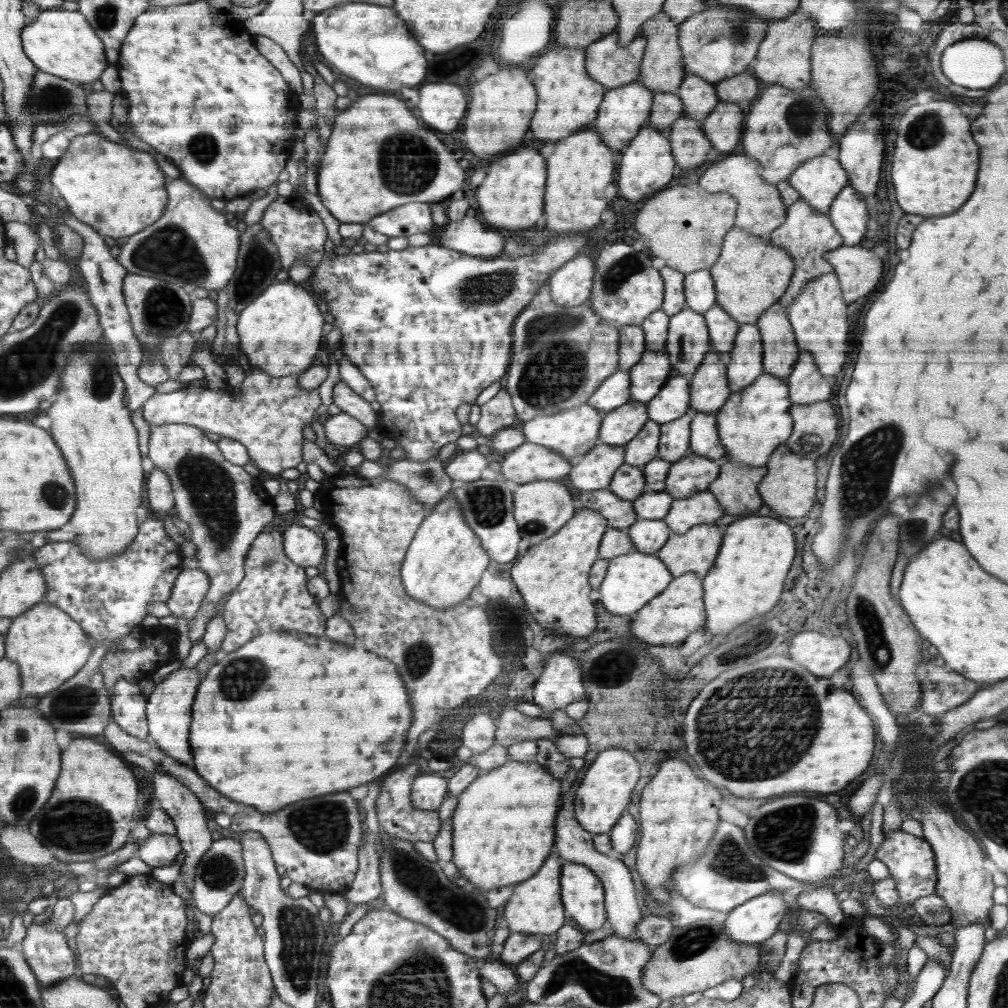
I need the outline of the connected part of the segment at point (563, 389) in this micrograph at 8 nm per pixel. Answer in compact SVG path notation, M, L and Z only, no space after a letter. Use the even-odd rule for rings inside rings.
M543 286L533 301L522 311L513 328L512 364L506 373L503 388L511 396L517 418L526 423L534 418L558 414L588 402L606 378L612 377L620 368L619 332L618 326L605 322L589 301L580 308L558 306L553 301L551 287Z

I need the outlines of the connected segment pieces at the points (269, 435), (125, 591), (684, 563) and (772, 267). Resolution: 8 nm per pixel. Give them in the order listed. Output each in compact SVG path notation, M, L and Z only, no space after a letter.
M250 366L250 373L244 377L240 395L227 386L223 390L210 390L207 386L202 392L179 389L168 393L155 392L139 410L141 420L149 425L170 425L175 423L197 426L207 434L218 434L224 438L233 439L243 444L251 461L260 471L270 474L280 474L280 470L294 468L302 460L302 428L310 427L310 420L320 408L318 389L305 390L300 386L299 376L282 376L276 378L266 374L266 371Z
M151 512L141 524L141 532L124 554L94 562L82 554L79 544L70 540L49 541L38 549L37 560L47 578L45 601L61 607L76 619L88 637L97 642L112 640L107 653L120 651L119 639L129 636L144 620L146 606L151 602L168 602L182 570L181 548L166 532L165 516Z
M710 523L693 526L684 534L672 532L669 541L657 550L657 558L666 558L666 567L674 570L673 578L694 572L703 579L714 567L726 529Z
M734 225L727 232L718 260L709 268L709 271L715 284L716 304L721 306L740 325L757 324L760 315L785 293L794 272L794 261L789 256L788 250L775 246L768 240L768 237L748 235L747 232Z

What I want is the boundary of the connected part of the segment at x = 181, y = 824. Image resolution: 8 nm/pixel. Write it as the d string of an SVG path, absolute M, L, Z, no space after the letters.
M154 773L152 798L156 806L166 811L166 814L173 820L176 836L181 842L181 849L186 854L184 863L180 869L180 875L176 883L177 887L187 893L186 890L192 890L195 885L196 870L198 864L201 862L201 857L208 852L210 845L213 844L210 838L210 832L206 828L206 816L202 810L200 799L185 785L185 783L178 782L177 778L166 773Z

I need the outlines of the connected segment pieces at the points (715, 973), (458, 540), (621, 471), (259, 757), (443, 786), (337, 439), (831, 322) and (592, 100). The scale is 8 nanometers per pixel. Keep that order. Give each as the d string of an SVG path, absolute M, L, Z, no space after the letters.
M698 920L686 926L675 928L667 942L653 947L650 960L642 975L642 987L669 1000L676 996L686 996L702 992L726 980L744 980L746 976L761 976L759 948L762 944L730 942L724 931L724 923L714 920Z
M453 495L446 496L433 507L417 534L402 562L405 593L437 608L450 608L465 601L476 584L480 584L490 558L478 534L465 521L460 502Z
M622 464L614 473L607 490L616 494L620 499L633 501L644 494L644 486L645 478L642 467Z
M296 632L262 633L217 661L201 679L189 734L193 769L226 798L276 812L304 798L372 782L396 764L414 718L404 679L392 662L330 640Z
M422 770L413 779L412 801L417 810L436 810L448 796L448 779Z
M342 411L336 415L328 415L325 421L324 428L319 433L328 443L337 446L350 447L371 435L369 428L361 420Z
M836 273L821 274L807 282L794 302L786 308L795 343L801 351L805 350L813 356L820 374L826 377L834 377L842 370L846 362L846 350L849 350L846 338L850 326L846 310L850 306L844 302L842 292Z
M557 44L550 52L546 51L534 58L538 62L532 70L534 87L538 86L538 94L542 94L542 98L538 98L538 114L534 114L534 140L558 142L576 130L588 128L592 120L597 118L596 112L601 108L607 89L598 80L588 76L585 58L584 48L566 48Z

